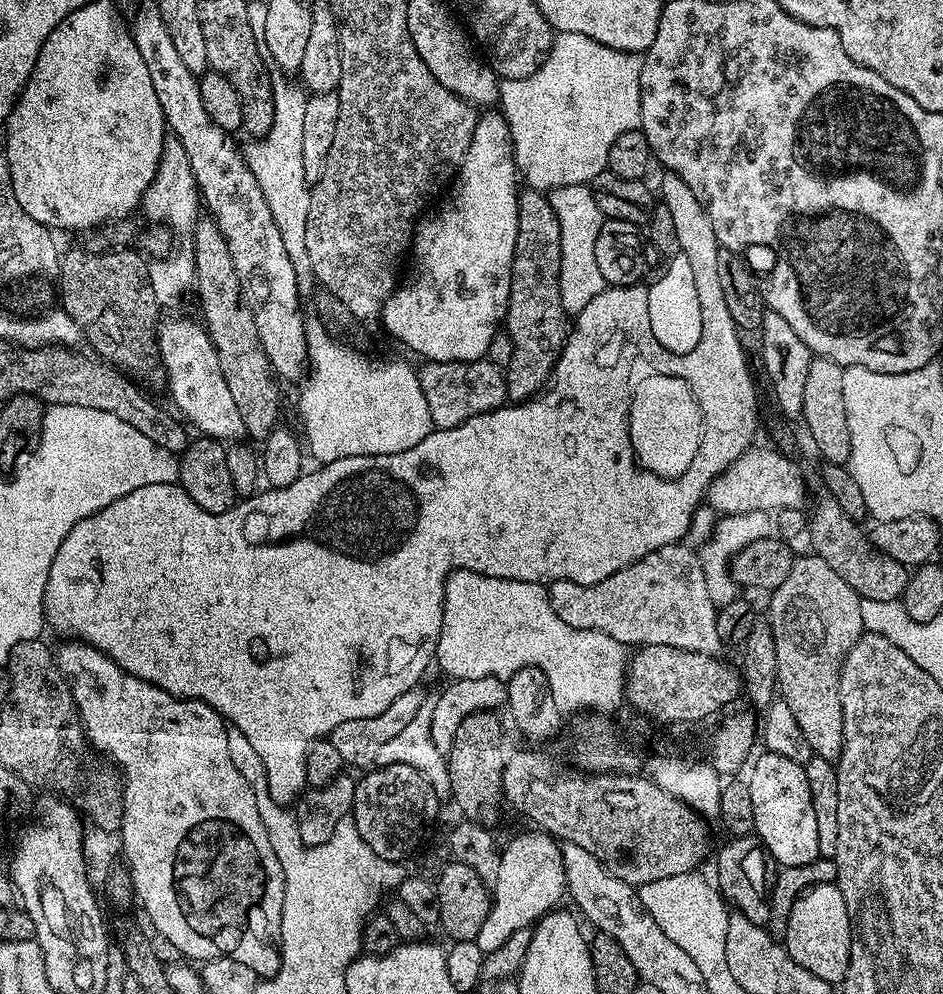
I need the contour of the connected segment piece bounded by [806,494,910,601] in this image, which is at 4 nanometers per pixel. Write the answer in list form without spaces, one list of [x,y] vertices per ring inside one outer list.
[[[824,494],[817,502],[816,509],[810,512],[810,519],[806,529],[807,535],[812,535],[811,551],[821,556],[834,570],[834,574],[846,578],[857,594],[866,599],[880,599],[899,601],[907,589],[910,577],[910,568],[900,561],[887,556],[886,553],[873,547],[866,532],[860,529],[861,525],[838,506],[838,502]]]

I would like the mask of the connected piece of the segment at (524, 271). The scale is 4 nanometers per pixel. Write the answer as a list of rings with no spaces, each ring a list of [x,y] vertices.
[[[524,190],[519,193],[520,217],[518,218],[518,242],[512,263],[512,281],[510,282],[510,298],[508,310],[504,313],[503,327],[512,339],[514,354],[510,354],[510,362],[506,366],[508,378],[508,400],[523,402],[539,396],[551,381],[552,372],[560,361],[560,351],[568,339],[570,316],[562,306],[560,293],[560,267],[562,266],[562,230],[558,230],[558,218],[554,218],[554,210],[550,206],[547,195],[543,191]]]

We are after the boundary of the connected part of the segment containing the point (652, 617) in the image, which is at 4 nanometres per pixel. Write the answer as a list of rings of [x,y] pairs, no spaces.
[[[681,542],[662,546],[597,584],[553,580],[547,589],[554,612],[568,626],[610,634],[625,646],[661,644],[719,653],[722,641],[716,625],[718,605],[710,598],[699,551],[686,545]]]

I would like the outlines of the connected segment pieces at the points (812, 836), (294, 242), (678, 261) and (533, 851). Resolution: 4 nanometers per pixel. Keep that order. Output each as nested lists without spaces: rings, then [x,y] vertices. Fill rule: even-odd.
[[[767,750],[761,753],[760,757],[757,755],[751,761],[752,773],[746,776],[754,806],[755,835],[769,857],[785,868],[806,866],[821,859],[818,850],[818,822],[814,819],[814,802],[810,798],[810,782],[806,782],[803,763],[782,758],[782,754]]]
[[[299,86],[292,92],[292,108],[276,108],[271,130],[263,138],[253,139],[252,145],[245,147],[243,153],[254,178],[258,178],[262,194],[266,194],[270,214],[274,214],[274,222],[278,222],[282,243],[286,245],[286,254],[290,254],[290,262],[294,262],[300,291],[308,294],[312,284],[314,285],[314,277],[310,254],[306,250],[306,218],[310,218],[312,189],[306,178],[306,165],[302,162],[302,121],[305,114],[306,92]]]
[[[680,253],[667,261],[667,268],[662,276],[650,284],[648,289],[647,309],[650,315],[650,328],[658,344],[674,354],[688,354],[698,346],[702,338],[702,310],[698,301],[695,263],[691,257]]]
[[[531,831],[514,837],[501,851],[498,874],[492,885],[492,910],[475,939],[485,955],[502,947],[514,932],[535,925],[565,895],[567,884],[559,841],[549,833]]]

